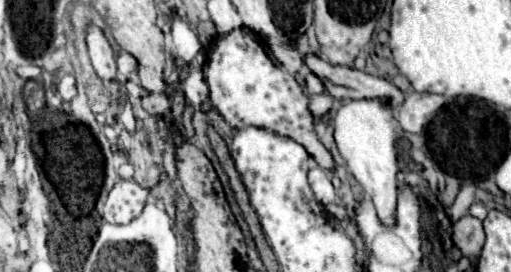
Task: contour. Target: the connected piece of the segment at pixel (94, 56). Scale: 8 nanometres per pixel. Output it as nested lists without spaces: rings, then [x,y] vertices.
[[[94,24],[88,26],[86,44],[88,44],[90,60],[92,60],[98,76],[104,80],[116,78],[116,60],[114,60],[112,46],[108,44],[108,38],[104,36],[104,32],[98,26],[94,26]]]

